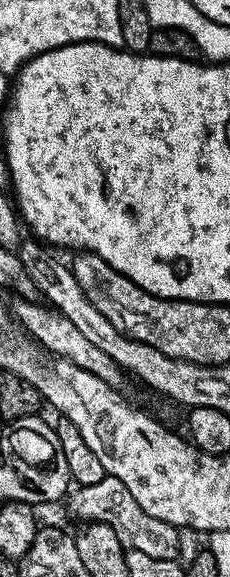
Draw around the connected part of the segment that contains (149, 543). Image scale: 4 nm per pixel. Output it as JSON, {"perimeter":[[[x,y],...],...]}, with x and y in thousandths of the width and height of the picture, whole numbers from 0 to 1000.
{"perimeter":[[[461,823],[443,837],[357,841],[326,851],[330,856],[317,853],[291,863],[317,893],[352,896],[352,905],[365,906],[487,912],[522,925],[522,939],[535,941],[543,953],[596,951],[617,955],[617,962],[652,962],[652,969],[722,969],[726,972],[770,971],[787,964],[778,960],[787,919],[739,906],[704,906],[704,899],[670,899],[670,893],[635,893],[635,886],[617,886],[617,879],[583,872],[565,851],[548,851],[548,844],[513,837],[513,830]]]}

